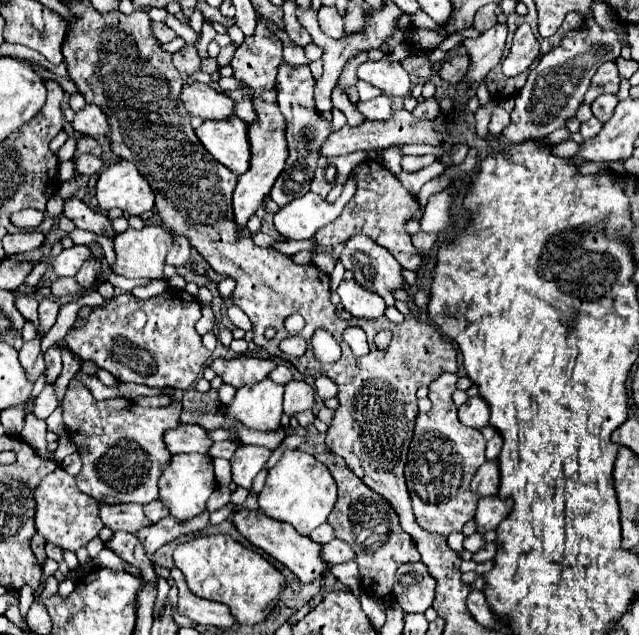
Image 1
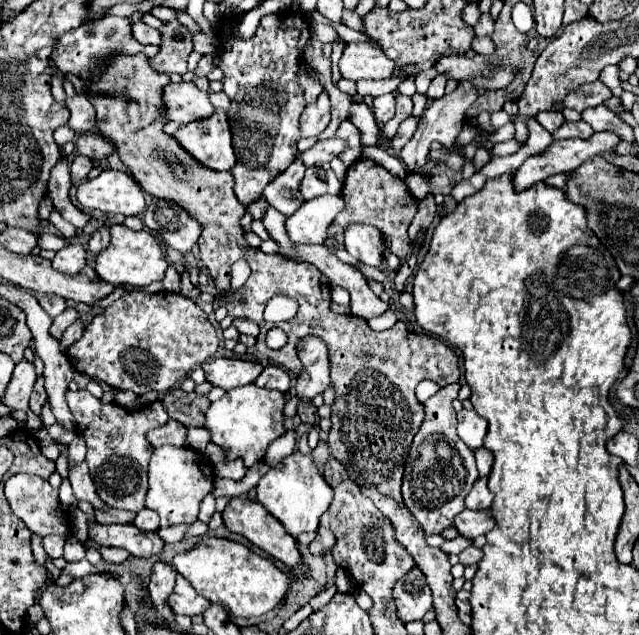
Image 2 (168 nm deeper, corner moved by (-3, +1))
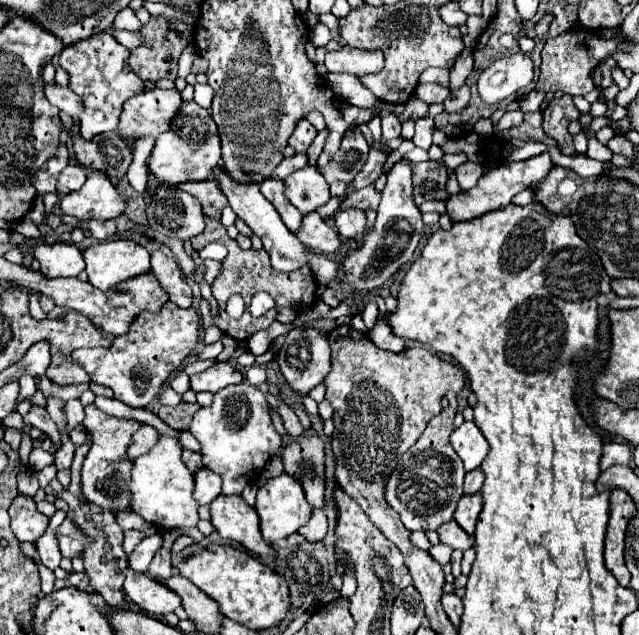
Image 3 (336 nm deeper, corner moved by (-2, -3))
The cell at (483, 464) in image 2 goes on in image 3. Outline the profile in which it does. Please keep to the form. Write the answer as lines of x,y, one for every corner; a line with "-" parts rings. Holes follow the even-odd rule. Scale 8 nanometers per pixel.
476,467
474,471
468,471
466,479
464,479
464,491
466,491
466,495
480,491
482,483
484,483
484,475
482,475
480,467

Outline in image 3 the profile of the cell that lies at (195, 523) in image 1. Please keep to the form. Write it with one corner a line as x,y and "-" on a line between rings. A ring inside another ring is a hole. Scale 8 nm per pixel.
66,519
60,527
58,527
58,541
60,541
60,549
64,557
78,557
82,555
88,539
86,533
80,527
74,527
74,523
70,519

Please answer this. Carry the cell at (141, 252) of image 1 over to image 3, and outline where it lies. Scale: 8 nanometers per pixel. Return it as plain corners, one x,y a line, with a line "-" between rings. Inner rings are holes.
112,239
84,249
86,273
90,283
108,291
124,279
150,273
150,251
132,239

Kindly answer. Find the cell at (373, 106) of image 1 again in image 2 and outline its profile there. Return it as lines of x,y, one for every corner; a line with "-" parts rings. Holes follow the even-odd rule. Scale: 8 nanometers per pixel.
387,93
381,97
375,97
373,101
373,113
381,123
387,123
395,115
395,95

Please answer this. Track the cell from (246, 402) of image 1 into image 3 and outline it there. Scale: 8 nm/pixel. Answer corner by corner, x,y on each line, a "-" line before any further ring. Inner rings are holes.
248,381
218,391
214,403
194,415
190,433
202,443
204,467
222,475
224,495
240,495
242,489
262,473
266,461
278,455
284,445
270,419
268,395

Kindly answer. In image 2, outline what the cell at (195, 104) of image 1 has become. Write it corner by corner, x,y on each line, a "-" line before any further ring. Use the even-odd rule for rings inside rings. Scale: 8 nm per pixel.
169,83
163,87
161,95
163,113
169,121
177,121
181,125
191,123
195,119
203,119
211,115
213,105
207,99
207,93
199,91
193,83

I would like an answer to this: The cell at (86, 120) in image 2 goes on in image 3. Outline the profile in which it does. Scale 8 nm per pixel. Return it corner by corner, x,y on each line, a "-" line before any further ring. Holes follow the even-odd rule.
50,85
50,87
46,87
46,99
48,99
54,107
58,107
60,111
68,113
68,115
74,117
74,119
78,119
80,113
84,111
82,99
78,99
78,95
76,95
72,89
68,89
68,87
60,87
60,85

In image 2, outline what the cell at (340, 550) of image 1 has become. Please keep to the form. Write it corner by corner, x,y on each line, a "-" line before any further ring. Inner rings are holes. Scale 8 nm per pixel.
319,525
319,527
317,527
317,537
311,541
309,551
311,551
313,555
321,555
321,553
329,551
329,549
333,547
333,543
335,543
335,537
331,535
331,531

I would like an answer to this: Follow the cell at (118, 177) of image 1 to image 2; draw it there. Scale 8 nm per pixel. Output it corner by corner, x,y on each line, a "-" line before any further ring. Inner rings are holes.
105,169
99,177
81,183
77,201
83,207
111,215
141,215
145,211
145,197
139,183
129,173
113,169

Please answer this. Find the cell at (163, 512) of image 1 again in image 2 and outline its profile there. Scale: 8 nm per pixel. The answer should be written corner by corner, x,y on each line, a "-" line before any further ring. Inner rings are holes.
139,511
137,517
133,519
133,525
143,529
143,531
157,531
159,529
159,515
155,515
153,511

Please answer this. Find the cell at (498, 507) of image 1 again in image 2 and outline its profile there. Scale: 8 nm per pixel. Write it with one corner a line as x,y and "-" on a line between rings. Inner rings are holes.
463,509
455,521
453,527
457,529
457,533
465,539
475,539
479,535
485,535
491,527
493,527
493,519
489,515
489,511
471,511
471,509

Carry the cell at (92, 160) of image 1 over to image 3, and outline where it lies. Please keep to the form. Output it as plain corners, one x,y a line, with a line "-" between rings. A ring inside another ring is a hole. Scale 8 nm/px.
68,165
60,177
58,177
58,193
60,195
66,195
66,193
72,193
72,191
78,191
86,181
86,167
82,165

